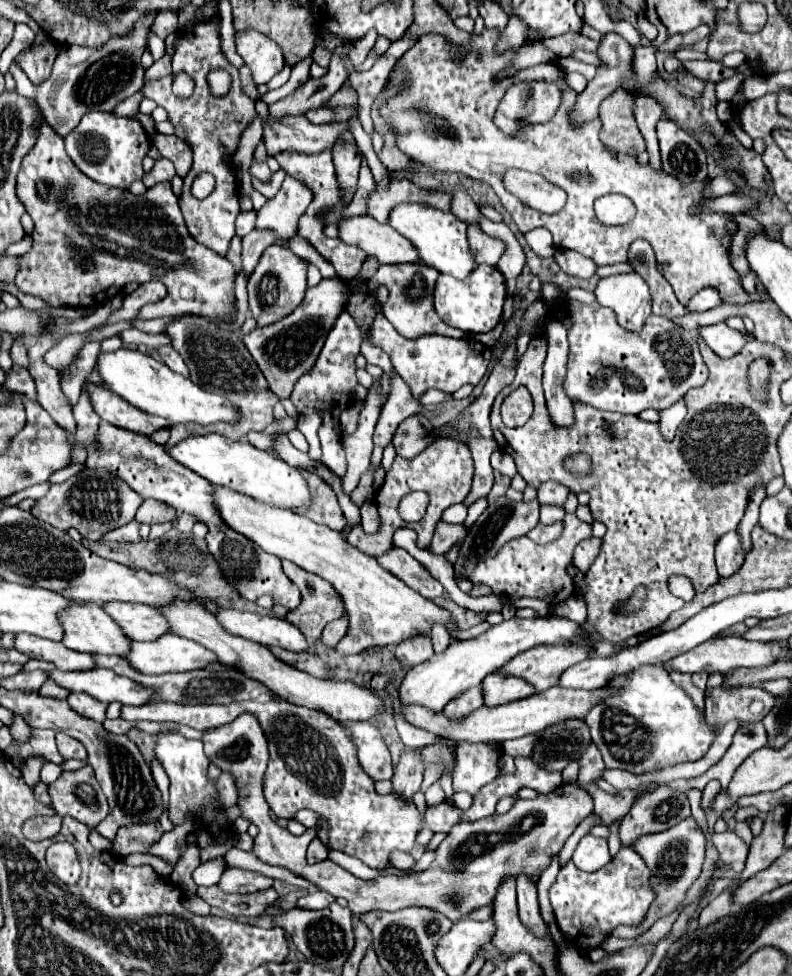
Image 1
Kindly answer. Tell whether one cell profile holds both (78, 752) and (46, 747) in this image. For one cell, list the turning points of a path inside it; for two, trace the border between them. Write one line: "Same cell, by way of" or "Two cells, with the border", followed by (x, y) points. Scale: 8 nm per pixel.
Two cells, with the border (55, 732), (55, 742), (58, 751), (65, 760)

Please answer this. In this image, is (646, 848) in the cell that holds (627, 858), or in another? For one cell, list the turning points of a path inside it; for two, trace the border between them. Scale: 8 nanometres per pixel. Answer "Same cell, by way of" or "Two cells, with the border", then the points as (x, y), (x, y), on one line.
Two cells, with the border (648, 909), (655, 897), (655, 893), (649, 884), (651, 871), (646, 863), (644, 863), (642, 857), (634, 849), (629, 848), (629, 846)

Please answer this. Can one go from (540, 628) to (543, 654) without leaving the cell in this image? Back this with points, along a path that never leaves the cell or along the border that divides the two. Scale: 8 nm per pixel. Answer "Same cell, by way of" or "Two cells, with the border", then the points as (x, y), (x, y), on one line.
Two cells, with the border (505, 665), (509, 660), (512, 660), (512, 657), (517, 657), (518, 653), (524, 653), (524, 651), (533, 649), (538, 645), (582, 641)

